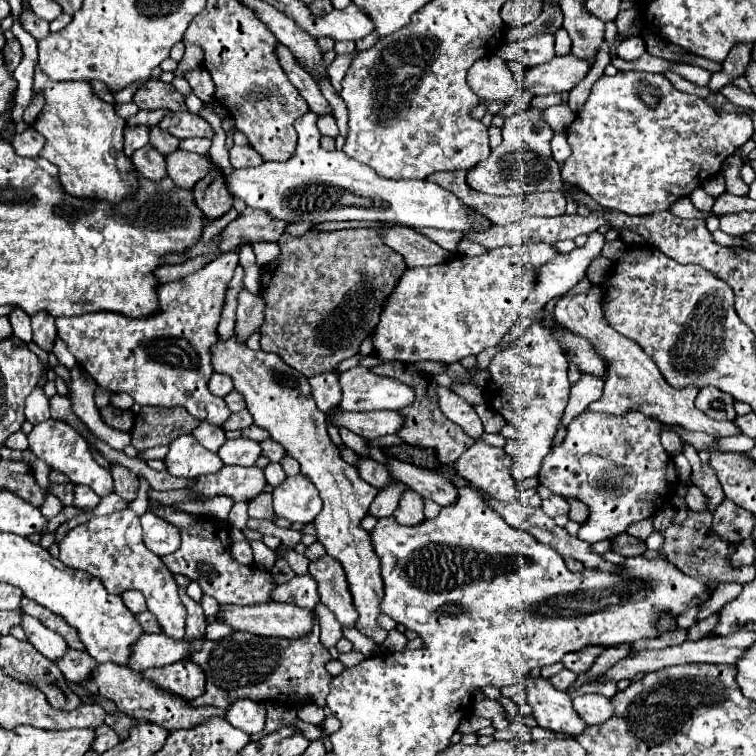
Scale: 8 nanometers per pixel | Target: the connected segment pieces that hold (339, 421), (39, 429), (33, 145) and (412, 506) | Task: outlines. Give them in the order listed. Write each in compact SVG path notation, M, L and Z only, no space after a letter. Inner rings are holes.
M380 410L380 412L342 412L334 414L332 422L336 426L344 426L354 434L372 440L384 434L396 434L404 426L404 416L396 410Z
M46 420L46 422L40 422L32 428L32 432L28 434L28 450L42 458L46 464L50 464L52 470L58 470L66 476L70 476L70 480L74 484L88 484L98 496L106 496L112 492L112 476L110 472L106 472L102 466L96 464L96 460L92 458L92 452L88 450L88 444L82 436L74 436L74 428L66 424L62 424L60 420Z
M28 128L26 132L22 132L22 134L18 134L18 136L12 138L14 150L16 150L20 156L30 156L30 158L32 158L32 156L38 156L38 154L42 152L44 144L46 144L46 140L40 136L40 132L36 132L36 130L32 130L32 128Z
M408 490L408 492L402 496L402 500L400 500L400 504L398 504L396 512L394 512L394 518L396 518L400 524L404 524L404 526L420 524L420 522L424 520L422 506L424 506L424 500L422 500L420 496L416 496L412 490Z

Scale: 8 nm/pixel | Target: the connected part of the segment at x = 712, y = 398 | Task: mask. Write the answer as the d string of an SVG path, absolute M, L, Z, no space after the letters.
M706 386L704 390L700 390L700 394L696 398L696 406L716 420L734 420L736 418L734 398L730 394L724 394L722 390L716 390L714 386Z

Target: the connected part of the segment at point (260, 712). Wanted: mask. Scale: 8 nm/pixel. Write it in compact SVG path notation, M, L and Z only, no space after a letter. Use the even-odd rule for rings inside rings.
M234 700L226 708L226 720L246 734L258 734L264 730L264 704L254 700Z

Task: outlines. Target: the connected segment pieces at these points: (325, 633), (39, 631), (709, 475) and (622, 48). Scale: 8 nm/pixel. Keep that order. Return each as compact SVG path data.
M318 604L314 612L318 612L318 616L320 616L322 644L324 644L326 648L336 646L336 642L342 638L342 628L340 628L340 624L336 622L334 614L332 614L332 612L330 612L326 606L322 606L322 604Z
M22 612L22 622L20 622L20 626L22 626L22 630L26 632L28 642L30 642L40 654L44 654L44 656L50 658L50 660L60 658L60 654L64 654L64 650L68 648L66 642L64 642L64 638L62 638L60 634L52 632L52 630L46 628L40 620L32 618L32 616L26 614L26 612Z
M682 442L682 448L684 448L684 456L692 466L692 482L706 494L710 502L710 510L714 510L724 500L724 492L716 478L716 472L710 466L702 466L698 458L698 450L694 450L694 446L688 446L688 442Z
M640 36L628 38L628 40L624 40L624 42L618 46L618 56L620 56L622 60L626 60L626 62L638 60L644 52L646 52L646 42L644 42Z

